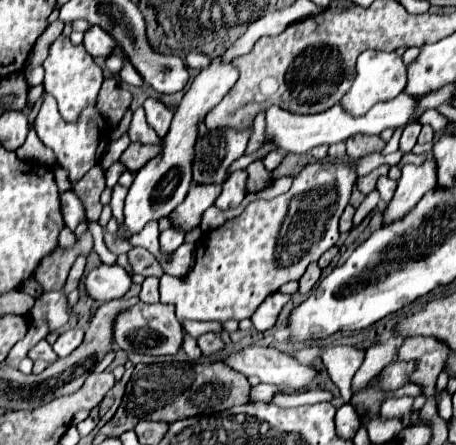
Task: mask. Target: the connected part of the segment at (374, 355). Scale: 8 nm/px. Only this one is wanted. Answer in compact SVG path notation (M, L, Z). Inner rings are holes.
M391 336L383 344L371 346L369 352L365 354L365 362L361 364L361 368L357 370L357 374L353 378L353 390L365 388L369 380L373 380L385 366L389 366L395 360L395 350L401 346L403 340L405 338L401 338L401 336Z

